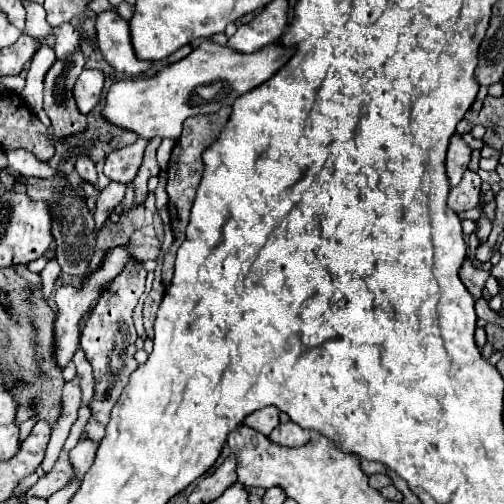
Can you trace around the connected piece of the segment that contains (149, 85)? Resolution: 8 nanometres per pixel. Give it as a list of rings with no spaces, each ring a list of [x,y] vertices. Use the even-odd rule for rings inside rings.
[[[206,40],[184,60],[162,68],[152,78],[126,78],[116,82],[106,94],[102,116],[120,128],[144,136],[146,140],[154,136],[178,140],[186,118],[214,114],[222,106],[232,106],[238,96],[274,76],[292,58],[292,54],[294,48],[286,48],[280,42],[272,42],[256,52],[244,54]]]

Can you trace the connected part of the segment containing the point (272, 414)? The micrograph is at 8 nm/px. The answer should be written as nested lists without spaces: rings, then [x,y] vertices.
[[[266,406],[266,408],[256,410],[250,416],[246,416],[244,424],[252,426],[254,430],[258,430],[262,434],[270,434],[278,426],[278,422],[280,422],[278,416],[280,416],[280,410],[276,406]]]

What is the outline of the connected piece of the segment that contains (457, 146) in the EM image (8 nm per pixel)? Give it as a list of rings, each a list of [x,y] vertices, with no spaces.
[[[456,134],[450,138],[450,146],[448,146],[448,156],[446,156],[446,174],[450,180],[450,188],[456,186],[464,174],[464,170],[468,168],[470,162],[470,146],[458,138]]]

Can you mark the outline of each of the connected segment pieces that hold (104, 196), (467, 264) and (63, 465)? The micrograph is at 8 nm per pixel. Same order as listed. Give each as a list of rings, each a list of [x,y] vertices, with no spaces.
[[[110,182],[110,184],[100,192],[100,196],[98,196],[98,200],[96,200],[96,210],[94,210],[94,220],[96,220],[94,232],[100,232],[102,224],[108,220],[110,212],[122,202],[124,192],[126,192],[126,186],[124,186],[124,184],[118,184],[118,182]]]
[[[466,258],[462,268],[460,268],[460,280],[464,282],[464,286],[468,288],[470,294],[474,294],[474,298],[480,298],[482,296],[482,290],[484,290],[484,282],[490,274],[484,272],[484,270],[478,270],[474,266],[474,260]]]
[[[62,452],[58,462],[54,464],[54,468],[48,474],[44,474],[32,488],[28,488],[24,498],[30,498],[30,496],[50,498],[54,492],[64,488],[70,482],[70,478],[72,478],[72,466],[68,462],[68,454]]]

